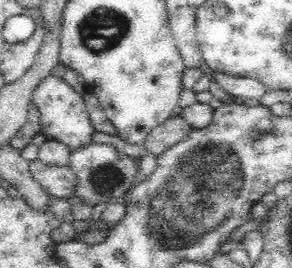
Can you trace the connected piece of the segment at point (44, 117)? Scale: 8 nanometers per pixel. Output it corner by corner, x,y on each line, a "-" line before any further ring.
50,75
40,82
33,92
33,102
40,112
39,130
43,136
46,136
46,141
64,144
64,147
68,148
71,154
93,144
92,135
96,133
96,130
86,112
84,99
62,78

